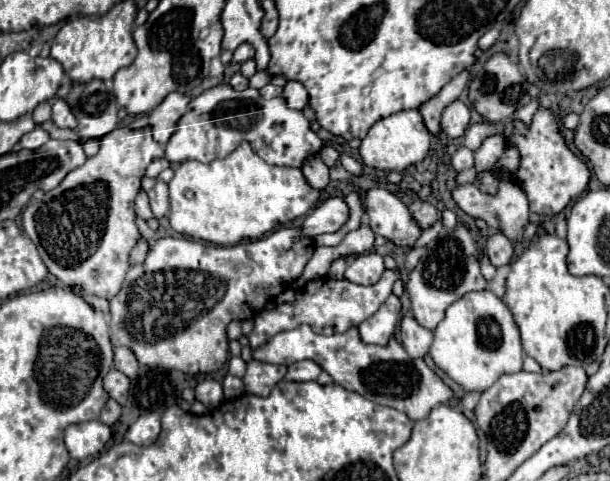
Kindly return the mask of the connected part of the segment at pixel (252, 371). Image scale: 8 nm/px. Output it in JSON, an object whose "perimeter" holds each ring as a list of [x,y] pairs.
{"perimeter":[[[253,360],[247,364],[247,372],[243,376],[245,390],[255,396],[267,396],[273,386],[283,380],[287,368],[285,366],[275,366],[275,364],[263,364],[259,360]]]}

